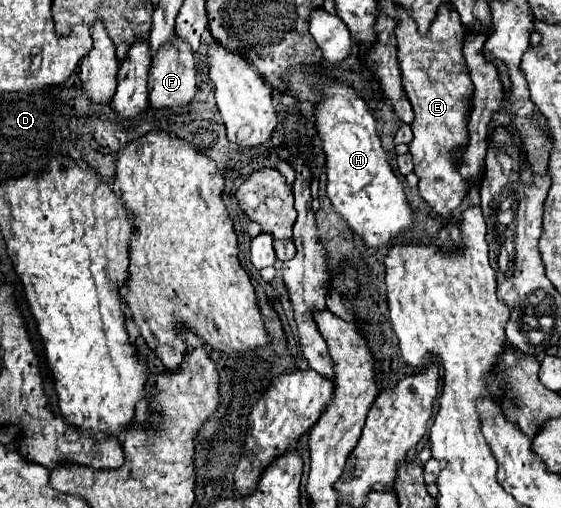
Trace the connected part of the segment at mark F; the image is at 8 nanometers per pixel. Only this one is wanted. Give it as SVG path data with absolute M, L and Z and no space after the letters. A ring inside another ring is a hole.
M173 38L173 46L167 46L165 50L159 50L157 58L151 62L149 70L149 104L151 108L181 108L191 104L195 98L195 64L193 64L193 50L185 46L179 38Z

